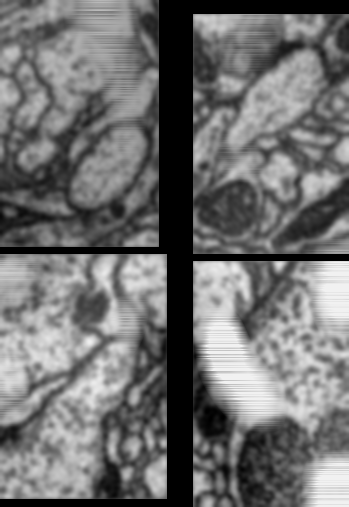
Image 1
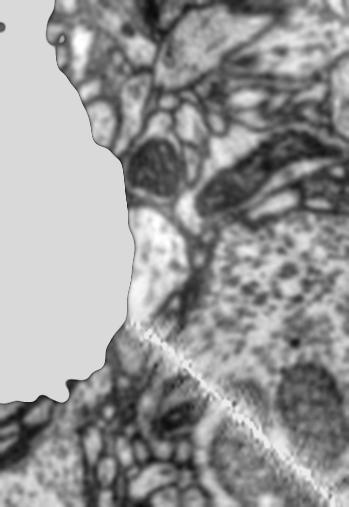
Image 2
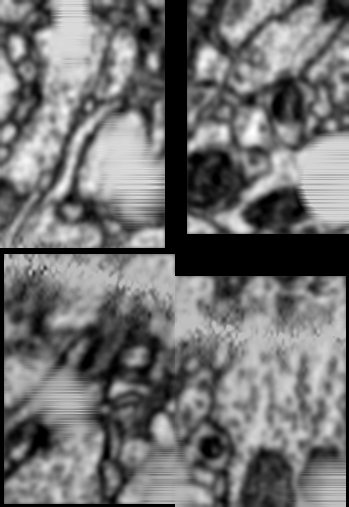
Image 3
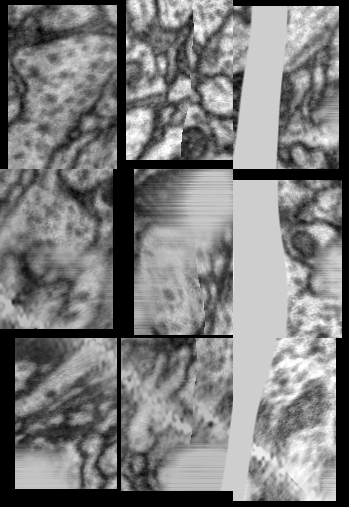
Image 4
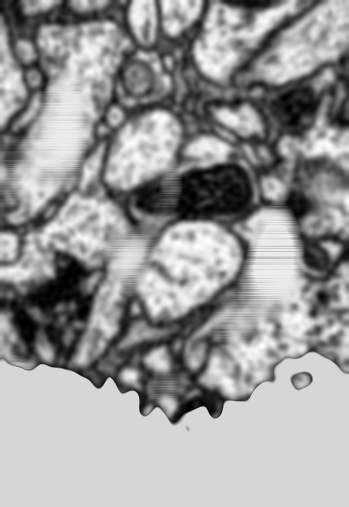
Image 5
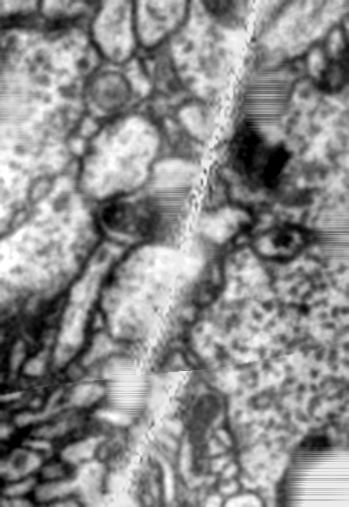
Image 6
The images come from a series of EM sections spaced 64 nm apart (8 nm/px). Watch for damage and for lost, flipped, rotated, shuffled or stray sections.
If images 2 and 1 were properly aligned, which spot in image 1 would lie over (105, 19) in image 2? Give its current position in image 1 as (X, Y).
(152, 41)

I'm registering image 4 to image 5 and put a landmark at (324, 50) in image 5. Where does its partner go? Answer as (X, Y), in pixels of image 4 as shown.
(300, 44)

